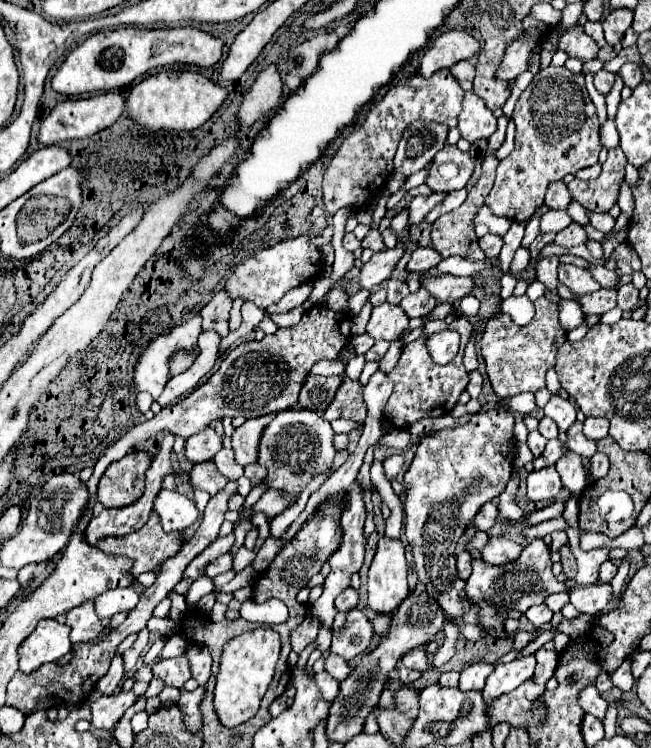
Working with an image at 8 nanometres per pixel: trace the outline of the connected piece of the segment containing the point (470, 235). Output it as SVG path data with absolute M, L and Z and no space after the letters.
M494 155L486 157L486 159L482 161L482 177L480 177L478 183L468 191L466 201L464 201L458 209L454 209L454 211L450 211L450 213L446 213L446 215L442 215L442 217L438 217L438 221L432 223L432 245L434 245L434 249L436 249L442 257L450 257L450 255L462 255L462 257L472 257L472 259L484 259L484 257L486 257L484 251L478 247L478 237L476 237L476 233L474 233L474 217L476 217L476 213L480 211L480 207L484 205L484 199L488 197L488 191L492 189L496 165L498 165L498 159L496 159Z

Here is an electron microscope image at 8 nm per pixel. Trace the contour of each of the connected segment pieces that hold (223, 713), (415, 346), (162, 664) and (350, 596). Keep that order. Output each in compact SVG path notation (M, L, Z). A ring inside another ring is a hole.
M270 627L246 631L240 637L234 637L232 641L226 643L220 661L216 689L214 689L214 705L224 727L228 729L238 727L258 713L262 695L266 693L274 677L278 655L280 655L280 637Z
M460 315L450 325L446 321L426 321L424 323L422 337L402 349L402 355L400 355L400 361L398 361L396 369L388 373L388 377L394 383L394 393L390 395L390 399L386 403L384 419L390 425L394 425L398 429L406 429L412 423L416 423L418 419L424 419L424 417L440 417L440 415L446 415L446 413L452 411L452 407L456 405L460 393L466 389L466 385L470 381L468 379L468 371L462 365L464 349L466 349L466 343L468 343L470 335L472 335L472 323L468 321L466 315ZM446 329L452 329L452 331L458 331L460 333L460 351L458 351L458 357L454 361L450 361L448 365L436 365L432 361L428 349L426 349L426 341L428 341L430 335L440 333L440 331L446 331Z
M186 653L178 655L178 657L161 660L154 665L152 673L153 676L163 680L165 685L172 685L178 689L182 689L184 683L192 677Z
M352 587L346 589L344 593L340 593L336 597L336 611L342 611L342 613L348 613L350 609L354 609L358 605L358 591L354 591Z

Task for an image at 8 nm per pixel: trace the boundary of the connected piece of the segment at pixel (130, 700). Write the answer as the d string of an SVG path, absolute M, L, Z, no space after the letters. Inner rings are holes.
M120 691L118 695L110 697L100 697L96 699L90 709L92 709L92 727L98 731L112 731L114 725L120 721L126 709L130 709L136 703L134 691Z

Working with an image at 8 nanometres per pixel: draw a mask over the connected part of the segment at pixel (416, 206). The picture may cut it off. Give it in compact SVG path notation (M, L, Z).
M432 193L432 195L418 195L412 199L410 203L410 225L414 223L420 223L424 221L426 213L436 205L436 203L441 203L442 199L446 196L446 193Z

